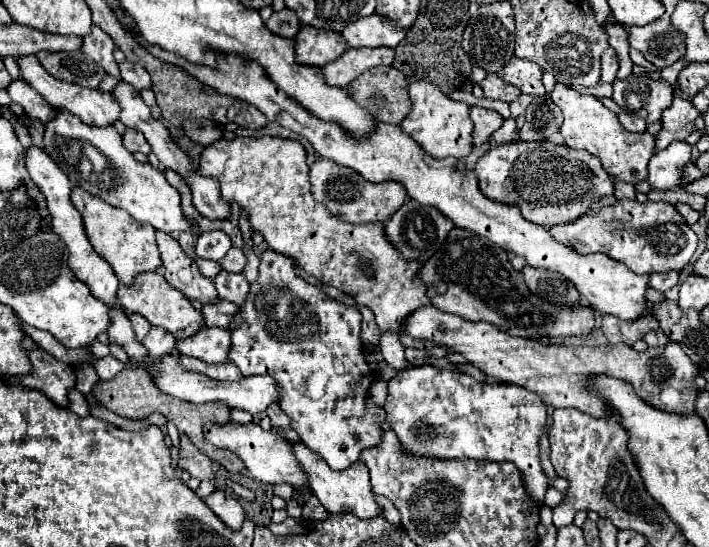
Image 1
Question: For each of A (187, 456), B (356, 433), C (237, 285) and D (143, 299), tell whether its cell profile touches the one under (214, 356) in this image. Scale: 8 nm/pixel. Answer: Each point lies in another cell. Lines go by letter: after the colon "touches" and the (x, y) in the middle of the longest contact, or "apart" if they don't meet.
A: apart
B: touches (229, 344)
C: apart
D: touches (192, 334)

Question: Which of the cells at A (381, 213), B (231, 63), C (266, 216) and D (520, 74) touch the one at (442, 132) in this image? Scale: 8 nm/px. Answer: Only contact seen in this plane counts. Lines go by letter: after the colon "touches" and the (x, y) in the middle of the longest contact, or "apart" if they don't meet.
A: apart
B: touches (423, 149)
C: apart
D: apart

